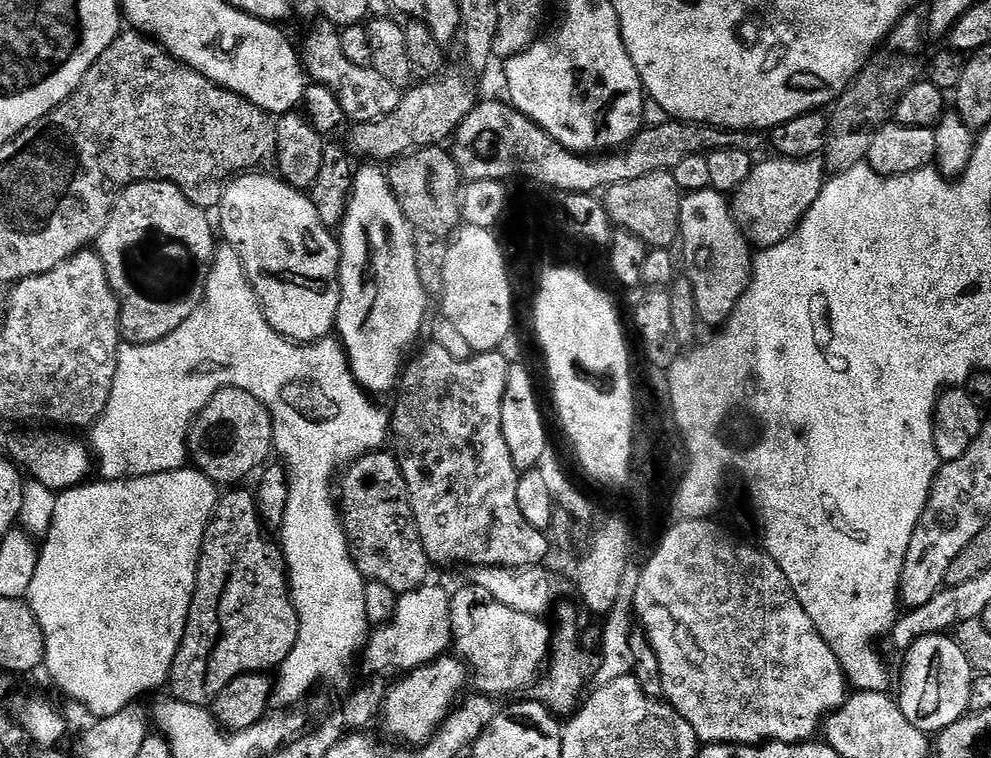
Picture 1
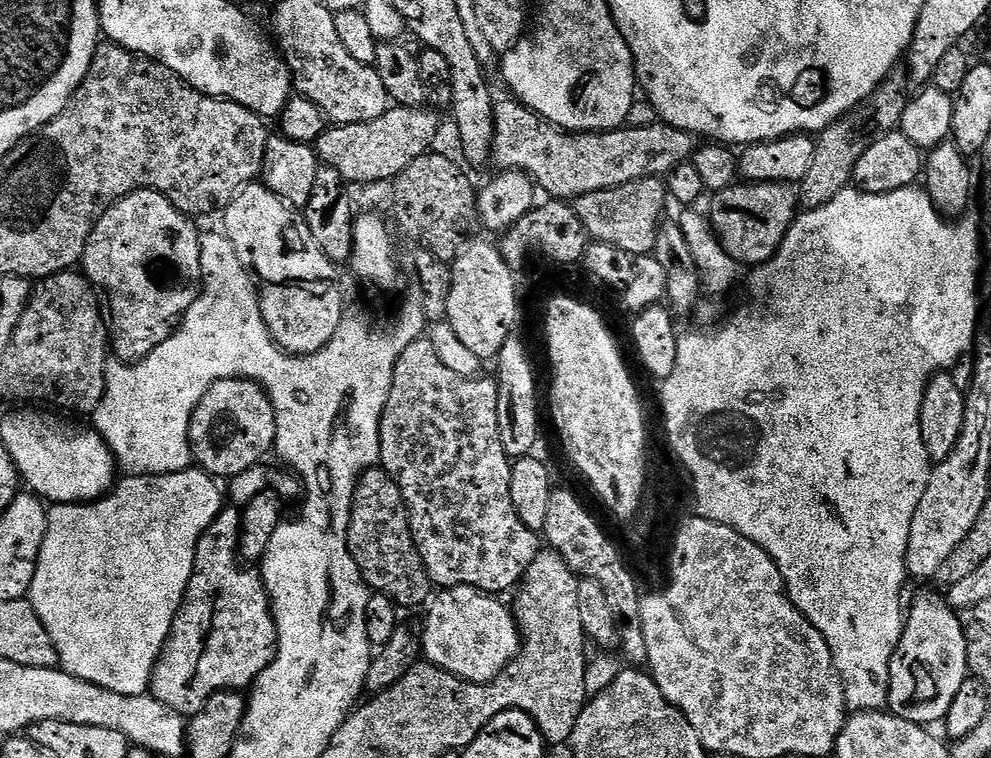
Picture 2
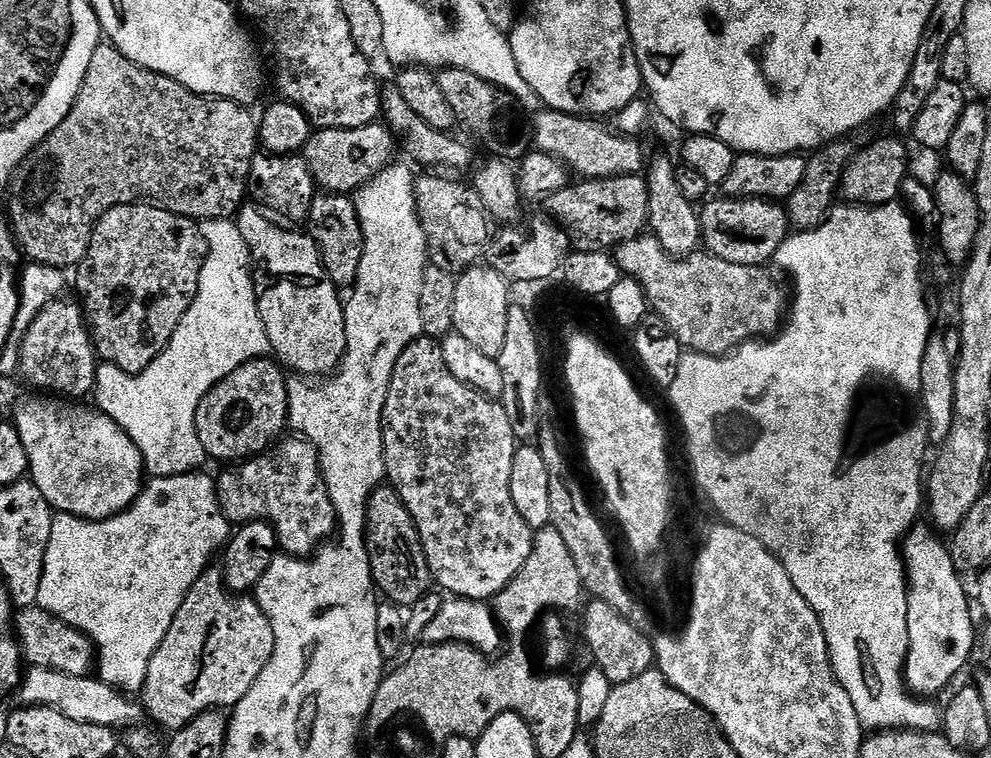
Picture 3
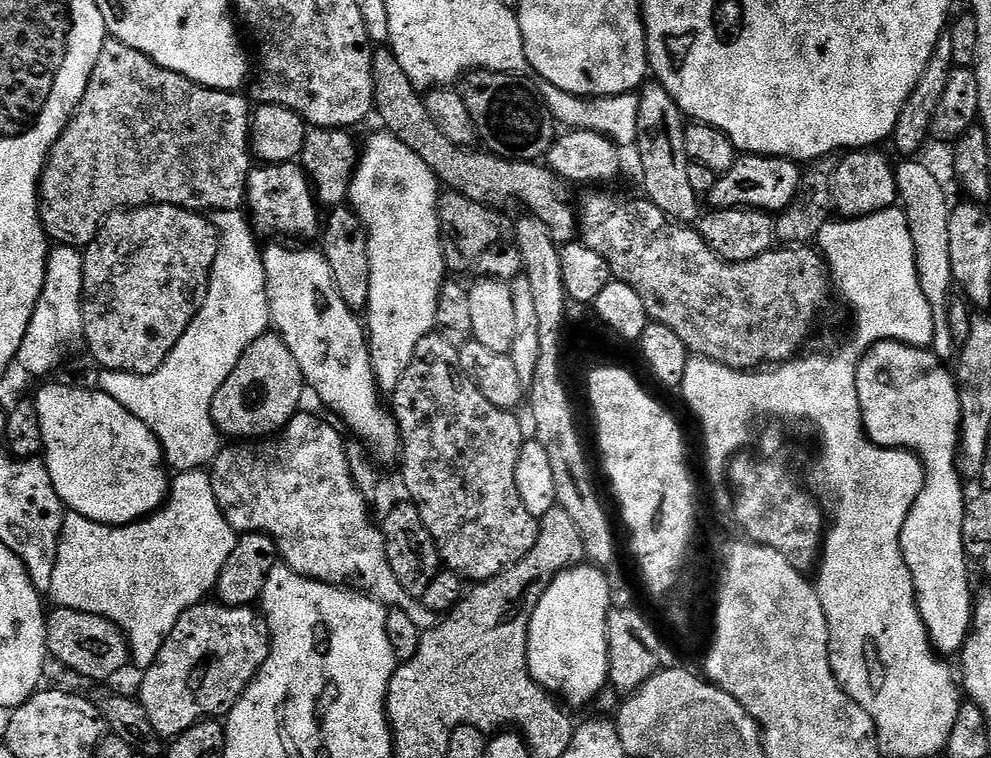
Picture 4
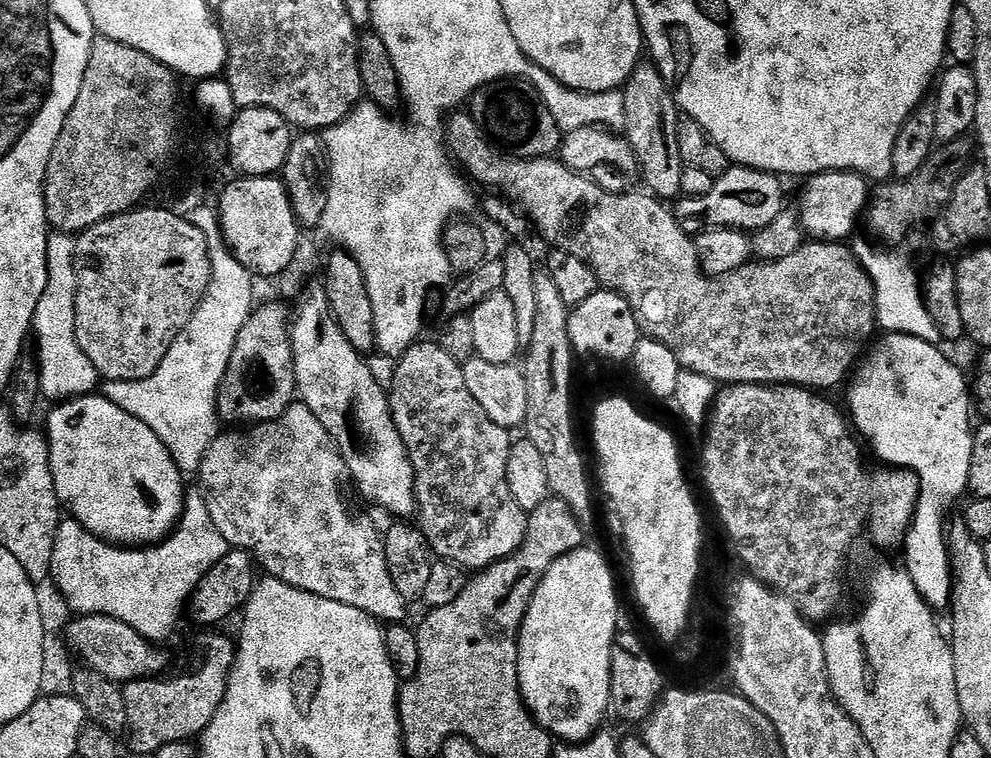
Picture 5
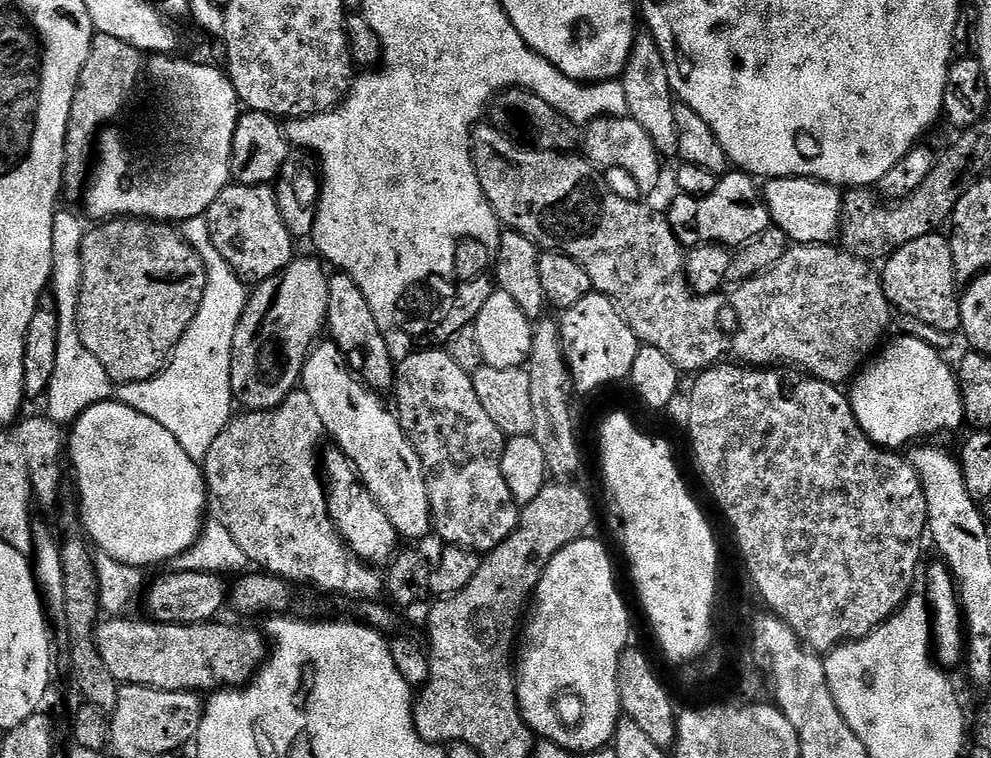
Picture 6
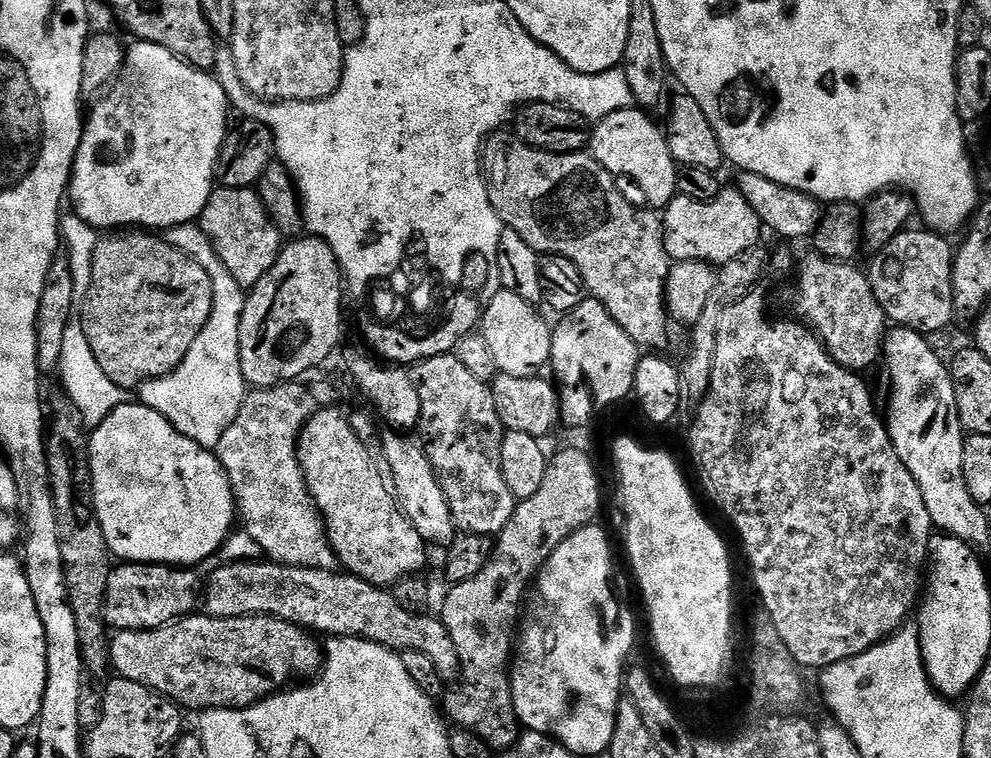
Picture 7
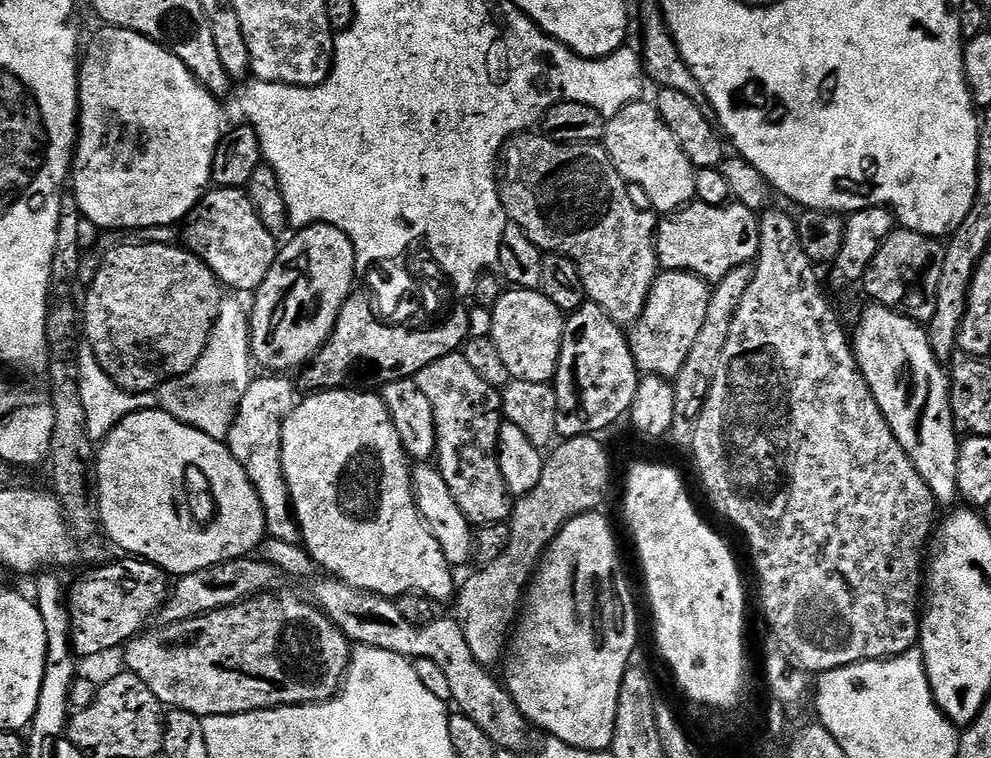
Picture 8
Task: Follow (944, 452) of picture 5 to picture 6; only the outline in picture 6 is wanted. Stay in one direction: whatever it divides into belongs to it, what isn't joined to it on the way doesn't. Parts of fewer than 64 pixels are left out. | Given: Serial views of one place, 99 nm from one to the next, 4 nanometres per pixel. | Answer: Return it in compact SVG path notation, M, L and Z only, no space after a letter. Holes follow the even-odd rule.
M915 334L890 340L850 384L852 409L865 434L885 450L900 450L903 444L915 445L923 441L920 440L923 436L934 435L939 428L956 428L959 424L963 425L964 397L960 395L960 382L954 368L940 357L941 353L937 349Z

